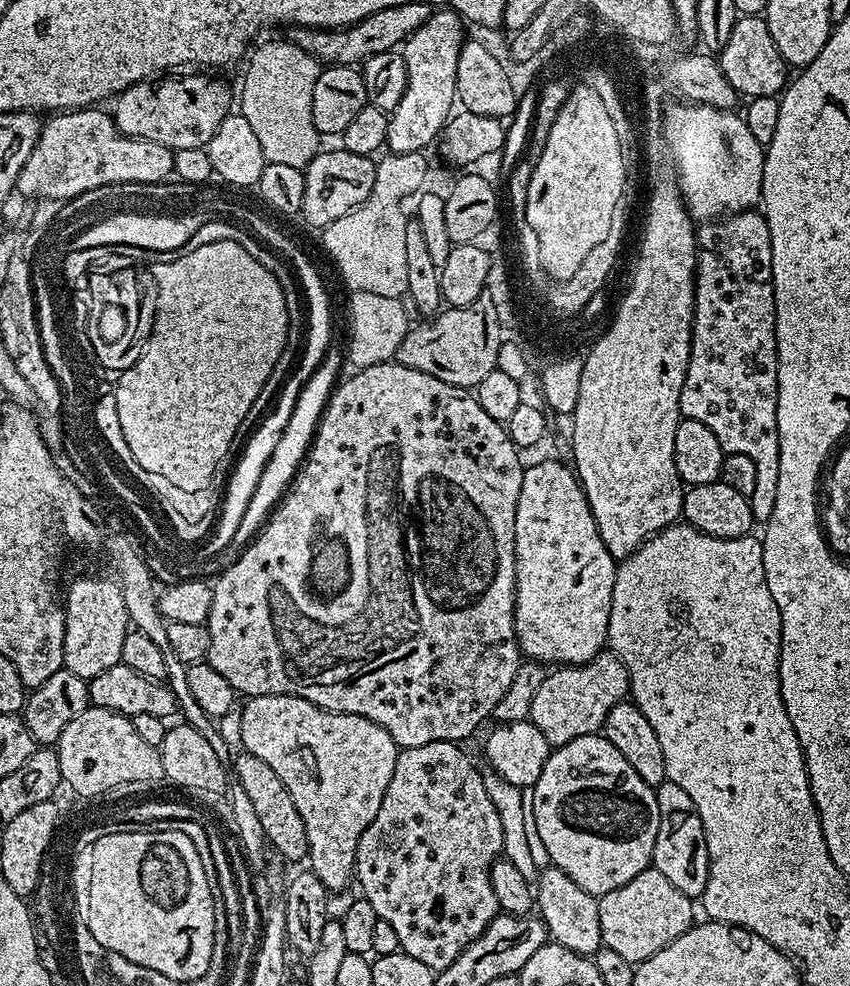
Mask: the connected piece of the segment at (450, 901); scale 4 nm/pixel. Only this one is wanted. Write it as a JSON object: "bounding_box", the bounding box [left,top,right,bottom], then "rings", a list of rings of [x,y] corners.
{"bounding_box":[354,740,504,970],"rings":[[[451,740],[442,742],[426,742],[426,746],[414,746],[397,751],[394,778],[390,778],[390,786],[386,786],[386,798],[382,798],[382,806],[378,806],[378,814],[374,814],[374,822],[366,826],[360,835],[358,850],[356,851],[356,866],[354,880],[362,891],[363,899],[374,906],[379,919],[390,922],[398,934],[400,951],[410,954],[410,958],[418,958],[418,962],[426,962],[433,970],[443,970],[484,933],[490,922],[500,912],[500,903],[494,896],[494,886],[490,886],[490,870],[495,860],[501,859],[504,847],[502,846],[502,821],[498,818],[498,810],[494,810],[494,802],[490,802],[490,794],[486,794],[484,772],[476,769],[476,764],[463,752],[459,743]]]}

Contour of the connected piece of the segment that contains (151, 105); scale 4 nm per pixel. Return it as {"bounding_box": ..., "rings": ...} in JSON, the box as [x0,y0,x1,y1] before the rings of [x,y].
{"bounding_box":[110,74,234,150],"rings":[[[204,74],[208,76],[176,76],[173,80],[164,80],[161,82],[157,88],[151,88],[151,83],[141,82],[138,84],[132,84],[125,92],[119,93],[115,97],[114,103],[116,103],[116,109],[111,109],[110,115],[113,120],[115,120],[116,125],[118,126],[118,130],[124,136],[133,136],[134,138],[142,138],[143,140],[149,140],[150,142],[158,142],[162,146],[166,146],[167,148],[171,148],[173,150],[190,150],[191,148],[204,148],[210,142],[210,138],[214,138],[214,130],[218,130],[218,126],[224,121],[225,116],[229,115],[231,106],[234,104],[234,96],[228,93],[228,88],[223,84],[220,80],[215,80],[215,75],[212,74]]]}

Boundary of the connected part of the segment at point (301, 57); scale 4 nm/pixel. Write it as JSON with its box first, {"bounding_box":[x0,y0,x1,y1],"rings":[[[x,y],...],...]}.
{"bounding_box":[238,38,322,169],"rings":[[[288,38],[268,40],[254,52],[247,57],[248,69],[244,72],[240,96],[238,92],[239,115],[250,122],[267,163],[303,169],[322,148],[322,137],[310,114],[314,82],[318,82],[322,70],[321,61]]]}

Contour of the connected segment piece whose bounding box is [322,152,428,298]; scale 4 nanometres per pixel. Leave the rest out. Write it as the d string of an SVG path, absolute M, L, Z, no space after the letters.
M388 152L381 155L376 160L376 178L370 198L323 229L324 248L332 255L341 278L349 284L352 292L397 298L407 293L406 226L410 223L410 216L404 213L404 204L400 199L411 192L419 193L425 187L424 175L428 172L426 157L424 152Z

